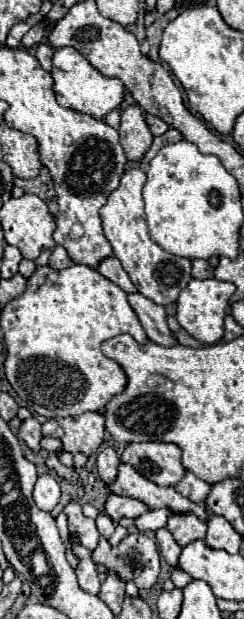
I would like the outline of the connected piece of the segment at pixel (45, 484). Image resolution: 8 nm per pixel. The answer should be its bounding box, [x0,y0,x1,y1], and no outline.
[34,475,60,511]

